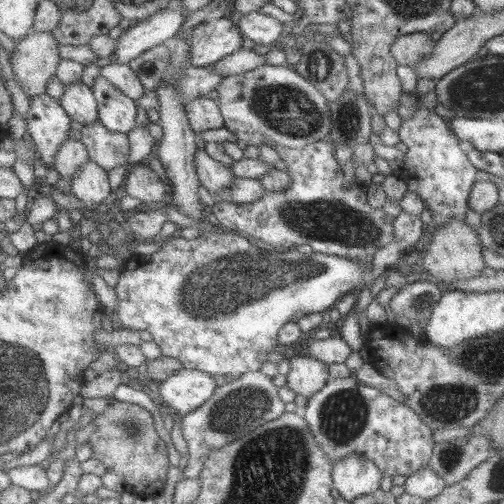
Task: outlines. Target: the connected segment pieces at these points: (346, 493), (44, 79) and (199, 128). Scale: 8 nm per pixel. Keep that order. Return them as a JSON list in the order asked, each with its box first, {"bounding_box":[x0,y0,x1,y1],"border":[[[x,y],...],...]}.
[{"bounding_box":[334,454,383,502],"border":[[[350,454],[334,465],[335,489],[349,502],[371,495],[381,488],[383,471],[373,462],[359,454]]]},{"bounding_box":[9,29,62,98],"border":[[[36,29],[17,42],[9,60],[16,82],[29,98],[48,92],[49,83],[56,76],[56,70],[62,61],[60,46],[60,42],[54,37],[52,32],[41,32]]]},{"bounding_box":[186,97,225,135],"border":[[[201,97],[186,104],[187,116],[193,130],[199,135],[203,130],[225,127],[220,104],[211,98]]]}]

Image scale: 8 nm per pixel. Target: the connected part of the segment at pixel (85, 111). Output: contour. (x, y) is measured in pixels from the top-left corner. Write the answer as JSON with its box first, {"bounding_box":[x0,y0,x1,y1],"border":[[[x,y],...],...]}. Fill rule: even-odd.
{"bounding_box":[60,80,100,126],"border":[[[82,80],[66,87],[60,103],[67,114],[83,126],[100,120],[99,105],[94,90]]]}

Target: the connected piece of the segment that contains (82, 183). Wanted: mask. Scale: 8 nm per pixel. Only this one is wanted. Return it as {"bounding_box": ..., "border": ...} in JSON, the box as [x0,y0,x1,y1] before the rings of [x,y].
{"bounding_box":[71,160,116,210],"border":[[[90,160],[85,166],[74,176],[71,182],[71,192],[74,196],[83,203],[83,209],[98,210],[103,209],[103,203],[111,192],[116,190],[111,189],[109,184],[109,172],[105,170],[100,164]]]}

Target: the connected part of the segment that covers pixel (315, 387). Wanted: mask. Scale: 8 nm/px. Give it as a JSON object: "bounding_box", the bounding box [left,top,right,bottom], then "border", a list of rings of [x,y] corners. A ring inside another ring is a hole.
{"bounding_box":[287,355,331,399],"border":[[[308,355],[292,356],[290,366],[287,386],[305,398],[310,399],[321,392],[331,380],[329,365],[323,363],[323,360]]]}

